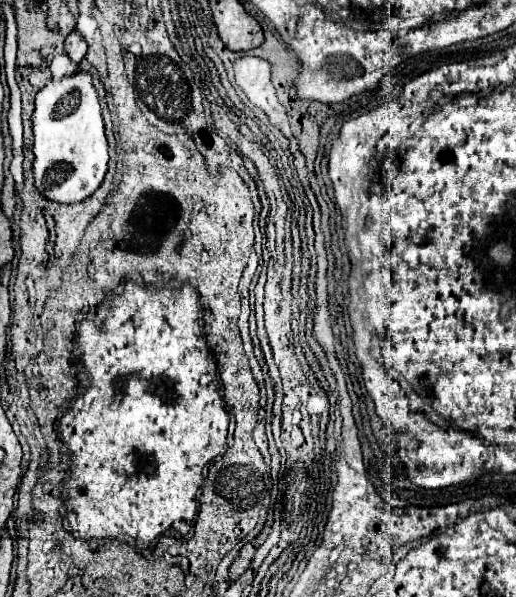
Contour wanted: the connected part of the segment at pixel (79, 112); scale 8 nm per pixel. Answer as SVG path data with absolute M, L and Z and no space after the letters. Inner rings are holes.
M77 72L69 78L63 78L59 82L51 80L45 88L41 88L35 96L35 110L31 114L31 126L33 126L33 176L35 176L35 188L47 198L61 204L81 202L87 196L91 196L103 182L107 172L107 138L101 118L101 106L97 92L91 84L91 76L87 72Z

